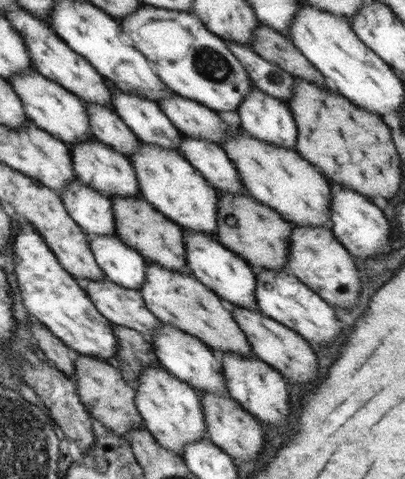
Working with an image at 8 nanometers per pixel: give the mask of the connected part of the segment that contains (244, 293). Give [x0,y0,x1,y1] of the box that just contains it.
[184,231,259,311]

